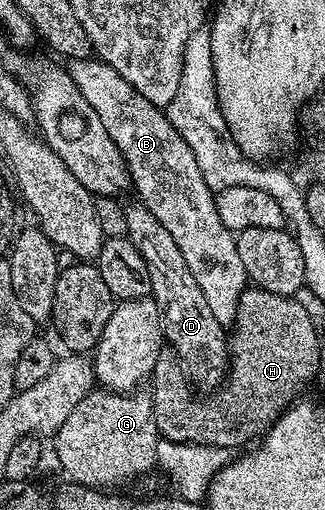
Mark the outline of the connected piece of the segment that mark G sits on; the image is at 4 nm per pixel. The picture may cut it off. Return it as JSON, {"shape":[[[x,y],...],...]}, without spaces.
{"shape":[[[97,387],[82,399],[71,415],[67,415],[67,423],[57,429],[55,440],[57,461],[72,484],[83,485],[87,489],[113,491],[116,485],[125,485],[156,466],[159,434],[153,414],[153,395],[149,391],[141,392],[110,393],[107,389]]]}

